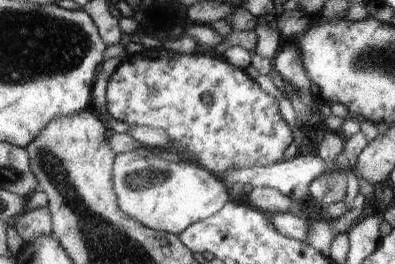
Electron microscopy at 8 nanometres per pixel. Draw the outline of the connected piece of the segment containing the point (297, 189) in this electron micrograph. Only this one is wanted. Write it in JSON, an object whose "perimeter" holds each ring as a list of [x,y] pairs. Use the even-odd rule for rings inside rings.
{"perimeter":[[[298,155],[293,159],[278,161],[271,165],[255,166],[255,167],[236,167],[226,170],[221,174],[217,174],[229,187],[234,182],[240,184],[250,183],[253,187],[272,187],[282,191],[284,194],[290,195],[294,200],[304,200],[310,194],[310,183],[322,176],[328,170],[327,162],[320,156]]]}

